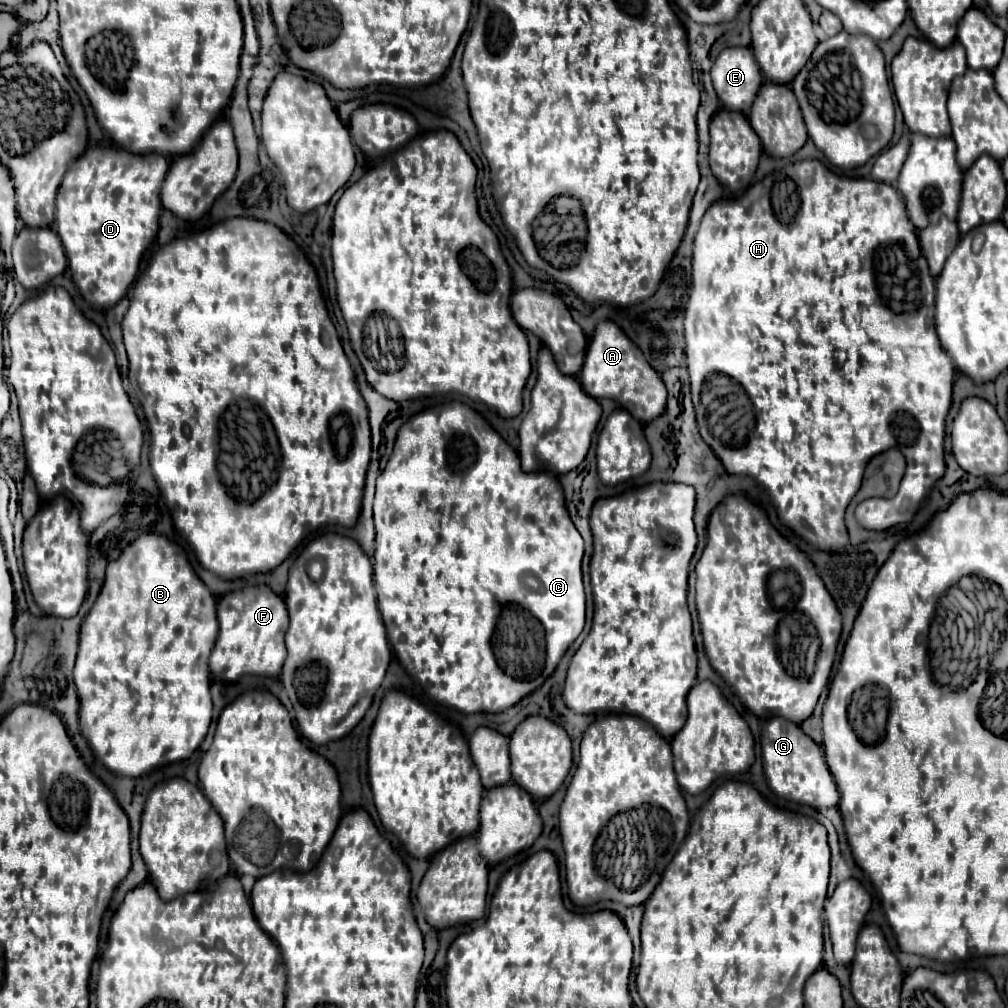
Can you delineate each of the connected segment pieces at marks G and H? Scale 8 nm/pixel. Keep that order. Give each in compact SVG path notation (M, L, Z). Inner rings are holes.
M782 717L772 719L762 733L762 761L770 789L786 801L810 805L814 809L836 807L840 801L834 777L824 761L824 751L796 725Z
M816 159L798 161L780 173L764 177L760 183L752 185L744 197L714 203L706 211L696 233L692 267L692 293L684 317L686 363L692 383L692 401L696 407L700 435L712 447L714 455L722 461L726 471L730 475L752 477L768 491L782 525L790 527L806 543L834 553L848 541L844 513L860 489L866 463L874 455L900 445L908 465L900 483L900 511L916 513L926 491L932 489L932 483L944 475L942 445L946 415L952 405L954 367L934 331L934 283L918 245L916 227L906 215L902 195L886 183L838 177ZM790 369L794 371L794 377L786 377Z

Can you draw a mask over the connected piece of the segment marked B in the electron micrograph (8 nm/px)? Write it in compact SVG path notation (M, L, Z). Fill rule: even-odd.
M144 533L134 543L130 543L130 547L126 547L126 551L122 551L122 555L116 561L108 563L104 587L102 587L94 607L90 609L86 619L82 621L80 647L78 647L78 657L76 657L76 665L74 665L74 683L76 683L76 689L78 689L78 697L80 697L80 715L78 715L80 731L86 737L86 741L90 743L94 755L112 773L118 773L118 775L124 775L124 777L140 777L140 775L148 773L150 769L154 769L158 765L184 761L200 747L200 743L204 741L204 737L208 733L210 717L212 717L208 657L210 657L216 635L218 635L216 599L208 591L208 587L198 579L198 575L194 573L192 565L186 559L186 553L184 553L184 549L180 545L168 541L162 535Z

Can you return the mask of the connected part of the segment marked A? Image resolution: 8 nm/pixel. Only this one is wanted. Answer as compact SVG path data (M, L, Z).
M612 321L598 323L596 333L588 345L580 383L586 395L620 403L620 407L630 411L630 415L634 415L634 419L638 419L640 423L650 423L658 419L666 409L666 387L660 375L650 367L642 351Z

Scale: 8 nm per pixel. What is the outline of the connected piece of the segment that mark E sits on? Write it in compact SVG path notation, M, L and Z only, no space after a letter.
M748 47L724 49L712 65L712 83L724 109L750 115L750 103L762 85L762 73Z

